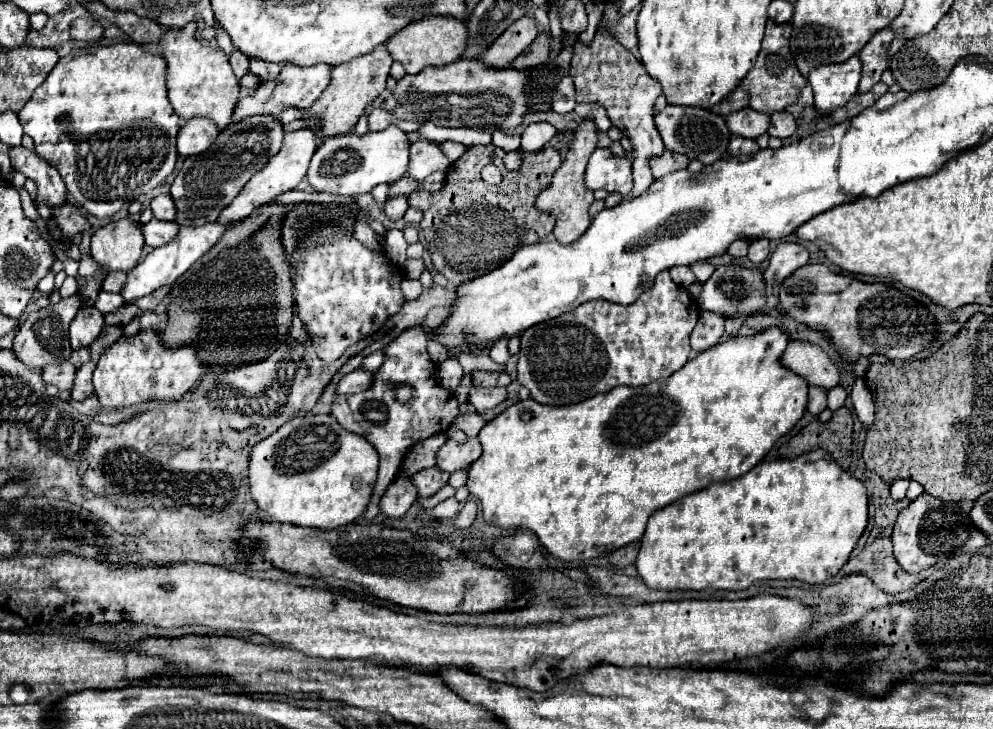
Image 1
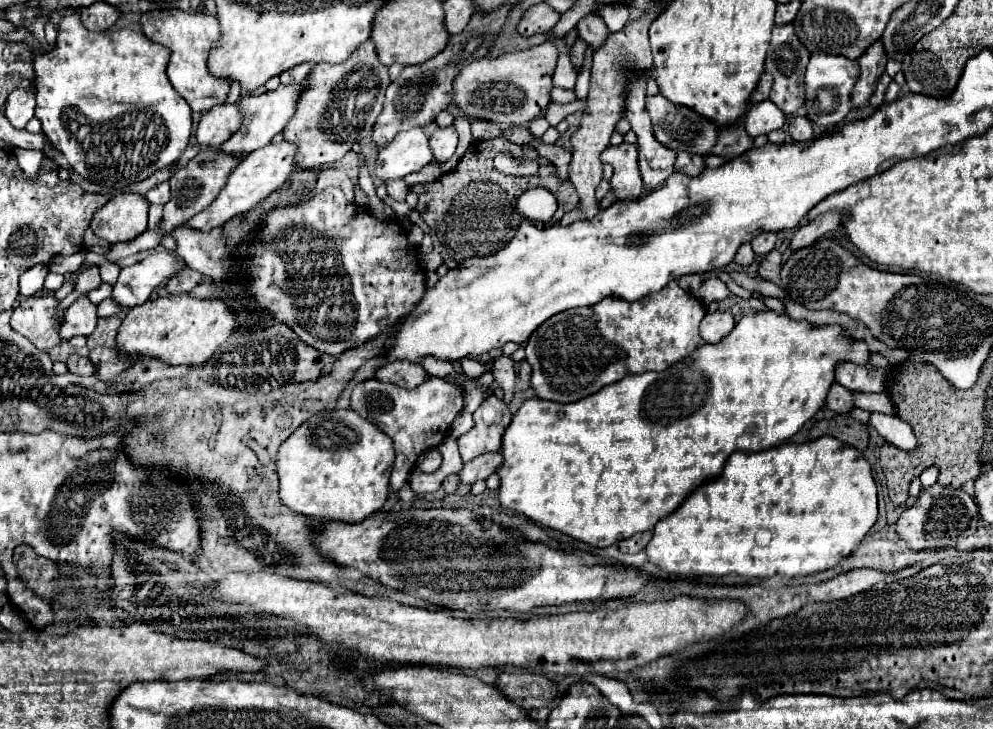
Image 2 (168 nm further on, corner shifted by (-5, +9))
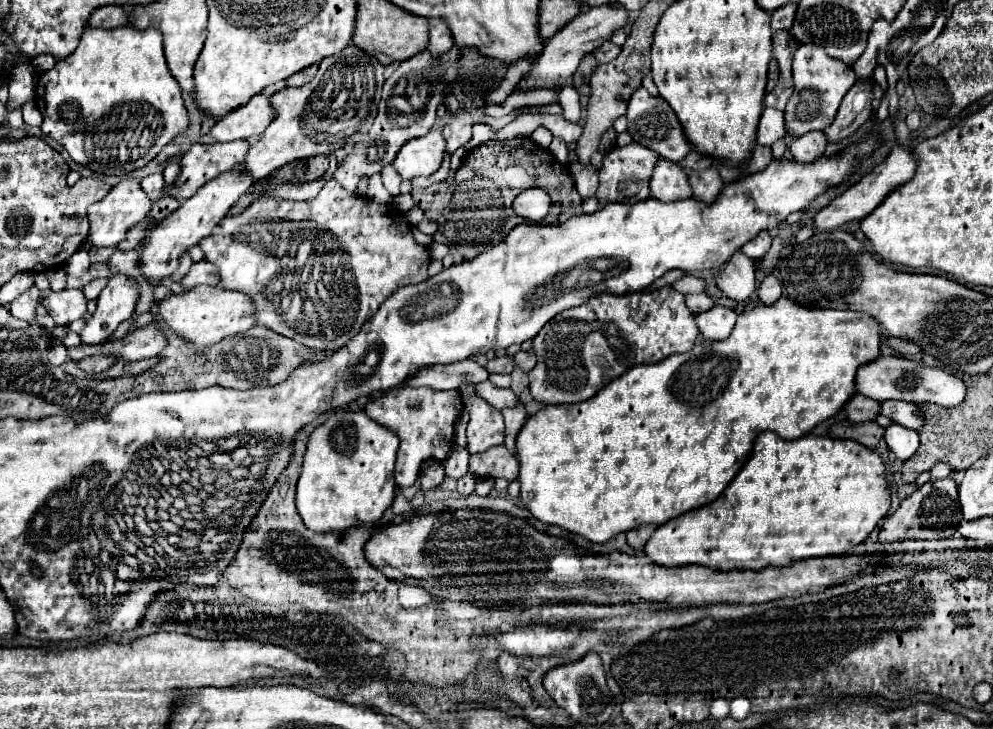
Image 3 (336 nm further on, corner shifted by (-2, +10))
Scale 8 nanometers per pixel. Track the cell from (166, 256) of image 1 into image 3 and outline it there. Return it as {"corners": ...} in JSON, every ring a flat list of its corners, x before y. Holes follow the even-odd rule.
{"corners":[[114,274,98,296,98,308,82,330,82,344,104,342,120,322,132,318,140,298,140,286,126,274]]}

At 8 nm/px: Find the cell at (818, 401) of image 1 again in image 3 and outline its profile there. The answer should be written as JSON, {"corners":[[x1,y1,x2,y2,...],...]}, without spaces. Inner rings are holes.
{"corners":[[852,394,852,398,844,406,844,412,852,422,866,422,878,416,878,406,880,402,876,400,870,400,862,394]]}

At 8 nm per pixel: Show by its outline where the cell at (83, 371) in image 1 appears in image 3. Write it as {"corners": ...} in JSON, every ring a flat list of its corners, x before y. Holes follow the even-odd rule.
{"corners":[[148,324,126,336,116,358,124,362,136,362,136,360,158,356,164,346,166,346,166,336,162,334,162,330,158,330,158,326]]}

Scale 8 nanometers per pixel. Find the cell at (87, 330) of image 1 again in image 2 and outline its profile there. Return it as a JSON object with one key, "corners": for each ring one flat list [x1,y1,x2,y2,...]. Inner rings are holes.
{"corners":[[87,297,75,299,63,315,61,339,69,339,73,335,89,337,97,327,97,313,95,311,97,311,97,307]]}

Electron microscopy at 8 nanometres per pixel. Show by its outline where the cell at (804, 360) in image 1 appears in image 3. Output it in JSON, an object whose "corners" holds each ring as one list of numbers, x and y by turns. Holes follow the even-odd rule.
{"corners":[[878,356,872,362,866,362,856,372,856,392,864,394,868,398,874,398,878,402,882,400,904,400,904,402,932,402,944,408,954,408,964,400,966,386,960,378,956,378,950,372,944,372,940,368,928,368,920,362,914,362,910,358,898,358,898,356]]}

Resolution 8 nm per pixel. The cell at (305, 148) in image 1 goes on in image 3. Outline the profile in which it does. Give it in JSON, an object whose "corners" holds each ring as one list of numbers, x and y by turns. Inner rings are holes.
{"corners":[[240,168,240,170,228,170,226,174,220,174,218,178,212,178,210,182,206,182,206,186,202,186,194,198,188,198,182,202,182,206,172,212,170,216,166,216,158,230,154,230,154,234,150,236,150,242,146,242,144,246,144,252,140,256,140,262,142,262,142,272,148,276,150,284,156,284,160,278,164,276,170,276,176,266,178,266,178,258,180,254,198,244,202,238,206,238,212,228,226,216,226,212,232,208,232,204,244,196,252,186,254,186,254,178,248,170]]}

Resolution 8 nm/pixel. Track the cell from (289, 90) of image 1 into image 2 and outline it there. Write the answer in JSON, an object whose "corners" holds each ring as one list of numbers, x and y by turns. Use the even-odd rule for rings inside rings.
{"corners":[[307,79,297,83,297,85,279,85,277,91,267,91,263,95,247,95,247,97,241,97,241,107,245,111,245,119,243,119,243,127,227,141,221,145,221,151,223,153,229,153,229,155,237,155,237,157,245,157,261,147,265,147,269,141,273,141,273,137,277,133,283,131,283,127,287,125,287,121,293,117,295,113,295,105,297,105,297,99,303,91,303,87,307,85]]}

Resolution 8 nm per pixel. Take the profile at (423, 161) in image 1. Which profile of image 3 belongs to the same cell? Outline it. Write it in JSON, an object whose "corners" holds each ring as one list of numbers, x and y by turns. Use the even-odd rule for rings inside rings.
{"corners":[[466,112,466,118,456,118,448,124,444,124,442,134,446,140,448,152,456,152,460,146,464,146,472,138,472,124,474,124,474,120,468,116,468,112]]}

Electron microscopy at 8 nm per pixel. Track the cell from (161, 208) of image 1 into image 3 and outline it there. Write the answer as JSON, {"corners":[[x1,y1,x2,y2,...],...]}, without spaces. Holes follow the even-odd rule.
{"corners":[[150,174,142,180,142,188,150,200,158,200,164,194,164,178,162,174]]}

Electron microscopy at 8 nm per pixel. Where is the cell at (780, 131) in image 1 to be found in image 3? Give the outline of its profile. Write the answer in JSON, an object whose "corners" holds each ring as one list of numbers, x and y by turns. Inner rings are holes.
{"corners":[[808,132,804,136,794,136,790,140,790,152,794,160,800,162,812,162,818,158,826,148,826,134,824,132]]}

